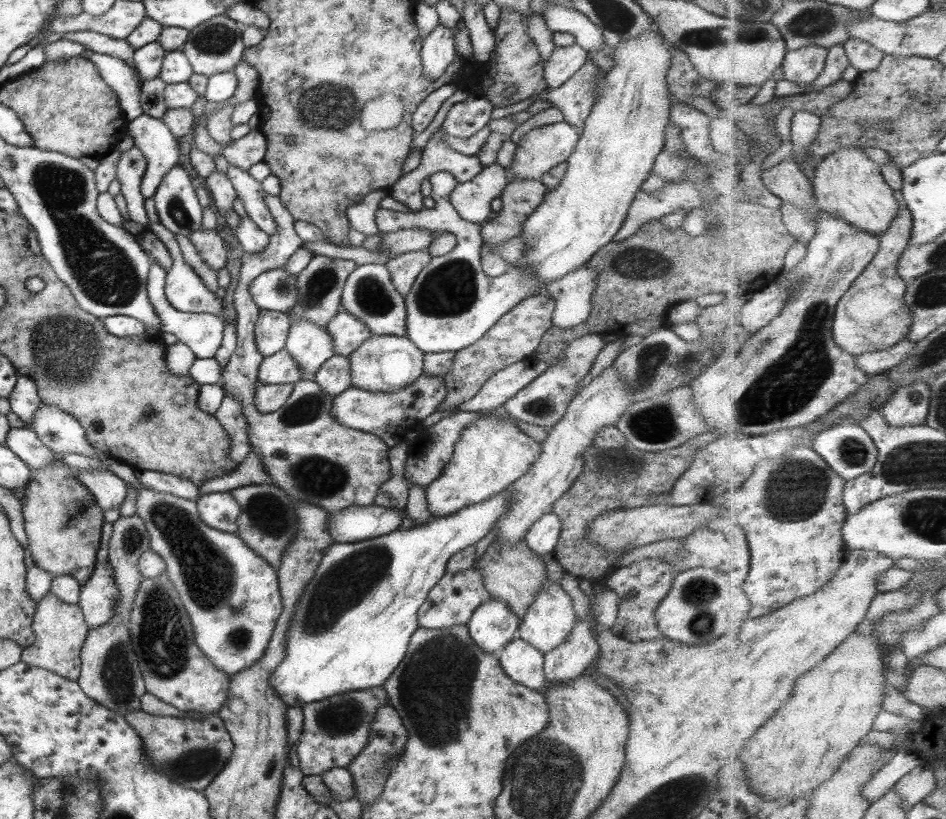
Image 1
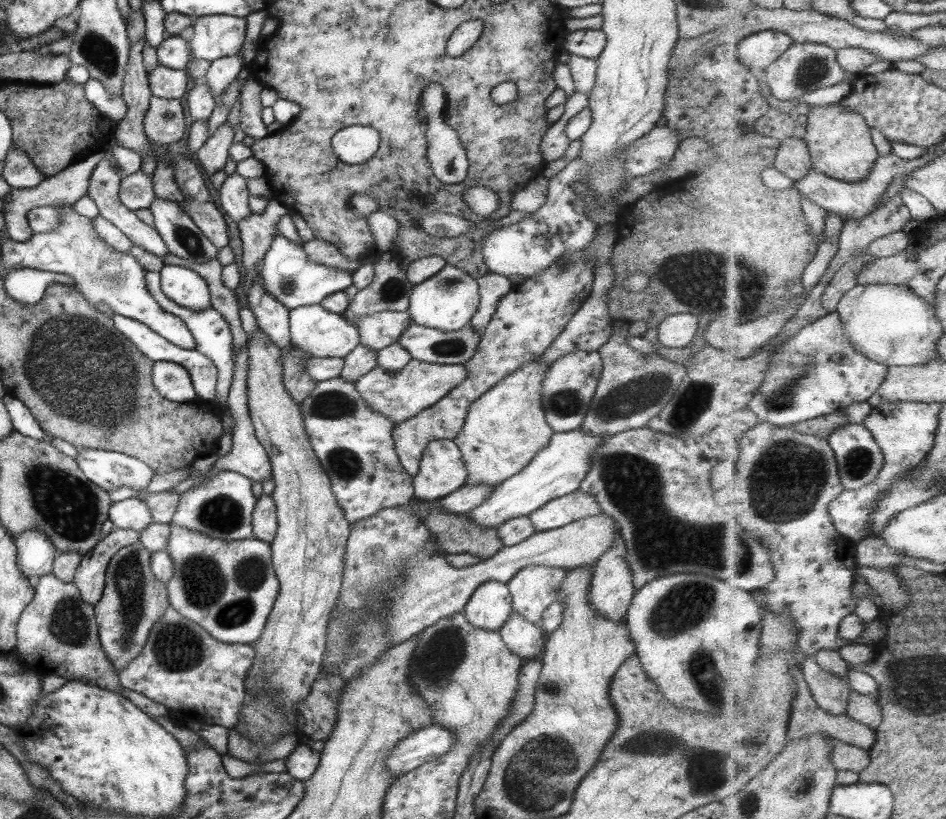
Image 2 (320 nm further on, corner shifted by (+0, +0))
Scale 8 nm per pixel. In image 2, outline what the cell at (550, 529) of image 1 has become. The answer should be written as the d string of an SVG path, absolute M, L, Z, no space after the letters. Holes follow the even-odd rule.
M577 489L546 502L526 517L534 526L534 532L543 532L599 513L598 502L590 494Z

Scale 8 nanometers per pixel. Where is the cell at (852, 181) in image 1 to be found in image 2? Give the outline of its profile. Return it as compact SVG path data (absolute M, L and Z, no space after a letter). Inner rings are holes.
M839 102L812 108L812 112L806 116L806 133L803 135L803 139L808 144L812 166L823 174L828 174L845 182L859 182L868 178L869 173L872 173L873 166L876 165L876 160L879 158L879 150L876 143L873 142L872 131L866 118L858 112L846 109Z

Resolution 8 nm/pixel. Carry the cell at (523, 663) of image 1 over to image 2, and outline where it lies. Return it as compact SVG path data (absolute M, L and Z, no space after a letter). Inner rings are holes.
M511 612L497 631L505 646L523 662L541 656L545 632L520 614Z

